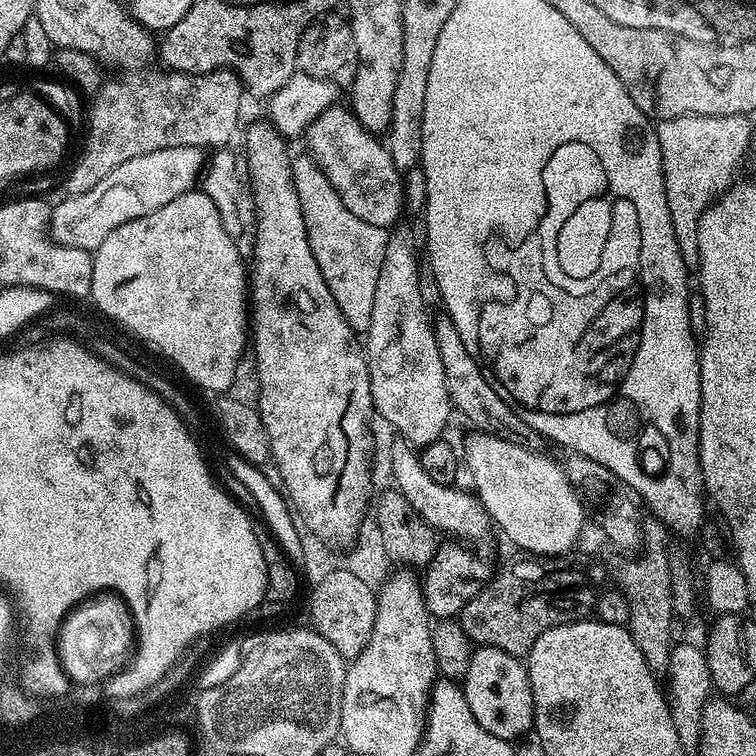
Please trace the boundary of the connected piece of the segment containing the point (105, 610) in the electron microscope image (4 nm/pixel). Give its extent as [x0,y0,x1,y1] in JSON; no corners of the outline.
[52,584,144,694]

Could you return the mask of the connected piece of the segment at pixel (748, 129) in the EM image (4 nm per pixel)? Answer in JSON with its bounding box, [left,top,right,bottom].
[656,115,752,270]

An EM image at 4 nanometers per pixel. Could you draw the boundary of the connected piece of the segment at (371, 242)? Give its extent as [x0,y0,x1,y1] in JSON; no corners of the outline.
[292,155,389,334]

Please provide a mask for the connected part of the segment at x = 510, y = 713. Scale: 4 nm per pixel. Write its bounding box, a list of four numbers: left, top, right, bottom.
[462,647,536,742]

